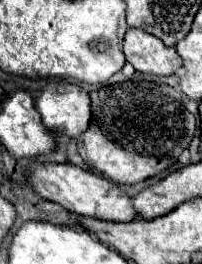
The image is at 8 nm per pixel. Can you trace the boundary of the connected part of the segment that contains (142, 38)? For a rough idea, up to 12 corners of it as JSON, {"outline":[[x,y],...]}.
{"outline":[[143,29],[125,33],[123,53],[139,73],[173,75],[175,47]]}

